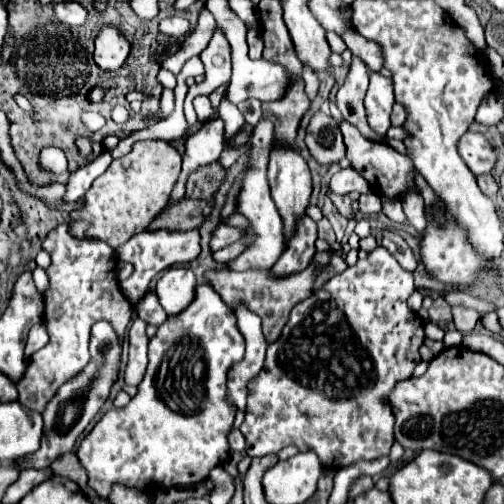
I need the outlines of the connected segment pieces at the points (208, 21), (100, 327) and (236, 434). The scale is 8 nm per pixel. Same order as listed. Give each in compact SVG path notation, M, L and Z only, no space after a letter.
M201 8L197 26L185 36L181 48L179 48L173 56L163 58L161 66L163 66L165 70L173 72L173 74L179 74L181 68L183 68L183 64L185 64L189 58L199 56L199 54L205 50L205 46L209 44L211 34L213 34L213 30L215 30L215 26L217 26L217 22L215 22L213 14L211 14L207 8Z
M103 320L103 322L97 322L91 328L89 352L91 352L89 364L81 370L81 374L69 378L57 390L57 394L51 398L47 408L43 410L45 434L41 438L41 446L39 446L39 450L35 454L17 460L17 462L21 462L21 470L25 470L25 468L47 468L49 462L53 462L65 450L71 450L75 446L77 438L81 436L81 432L87 428L87 424L103 408L111 386L117 382L119 366L121 366L121 340L119 340L119 334L115 332L111 322Z
M235 428L229 433L228 441L231 452L240 452L240 453L245 452L246 442L239 428Z

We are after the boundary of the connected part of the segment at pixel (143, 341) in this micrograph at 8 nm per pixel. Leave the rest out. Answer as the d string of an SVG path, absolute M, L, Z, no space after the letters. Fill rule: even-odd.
M135 320L131 330L129 330L129 358L125 366L125 384L139 386L145 370L147 370L147 342L149 338L145 336L145 322Z

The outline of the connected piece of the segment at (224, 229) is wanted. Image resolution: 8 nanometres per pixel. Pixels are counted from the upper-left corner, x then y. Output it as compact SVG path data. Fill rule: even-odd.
M217 226L211 234L211 250L219 250L225 248L229 244L233 244L235 240L239 240L243 236L241 228L233 228L233 226Z

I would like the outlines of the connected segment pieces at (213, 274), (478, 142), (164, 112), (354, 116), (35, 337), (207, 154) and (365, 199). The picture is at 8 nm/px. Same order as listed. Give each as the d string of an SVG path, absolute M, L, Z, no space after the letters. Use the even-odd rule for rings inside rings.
M307 266L301 274L293 274L289 278L271 278L269 270L249 270L249 272L225 272L225 270L211 270L207 272L209 282L213 284L213 288L221 294L221 298L225 300L227 306L235 306L241 302L247 304L249 310L253 310L255 314L261 316L263 320L263 334L267 338L267 342L273 342L279 338L281 328L285 326L285 322L289 320L289 312L291 308L309 298L309 294L313 292L313 282L315 282L315 274L313 274L313 266Z
M465 132L457 144L459 156L465 160L473 174L491 172L495 166L493 146L479 132Z
M163 90L159 110L161 110L161 118L167 118L173 112L173 90Z
M353 56L353 64L349 68L349 74L345 78L345 84L339 88L337 92L337 108L341 110L343 118L353 124L367 140L373 142L381 142L383 136L379 136L377 132L373 132L367 124L365 118L365 106L363 106L363 98L369 86L369 72L367 66L361 58Z
M35 324L33 330L29 330L29 340L26 342L25 355L31 356L35 354L37 350L41 350L45 344L47 344L47 330L43 324Z
M217 118L217 122L209 122L209 126L201 126L197 132L193 132L187 138L185 154L183 154L183 170L169 196L167 206L175 206L179 200L183 200L187 178L193 172L197 172L197 168L215 162L221 152L223 152L223 122L221 118Z
M369 192L369 194L361 194L359 196L359 210L367 216L373 216L373 214L381 214L383 210L383 204L381 204L381 198L375 194L375 192Z

